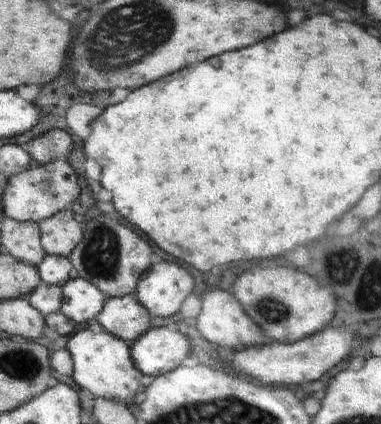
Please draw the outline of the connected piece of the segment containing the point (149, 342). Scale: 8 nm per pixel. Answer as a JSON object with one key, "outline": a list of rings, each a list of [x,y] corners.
{"outline":[[[172,325],[150,327],[130,345],[132,362],[147,380],[168,374],[182,361],[193,358],[190,340]]]}

